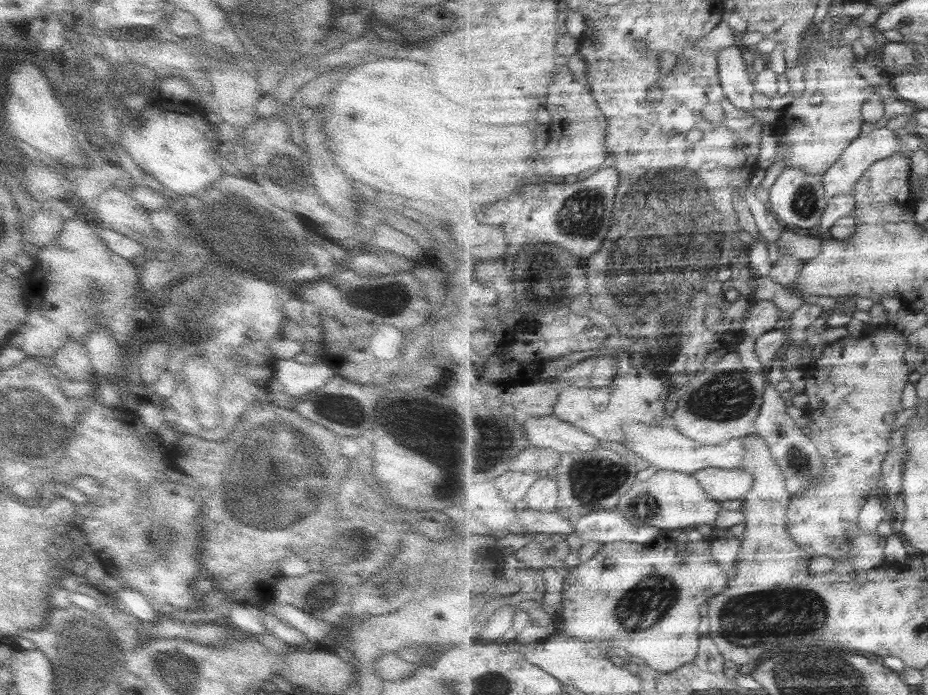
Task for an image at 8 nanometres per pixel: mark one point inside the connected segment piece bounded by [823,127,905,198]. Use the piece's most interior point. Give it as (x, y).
(842, 177)

